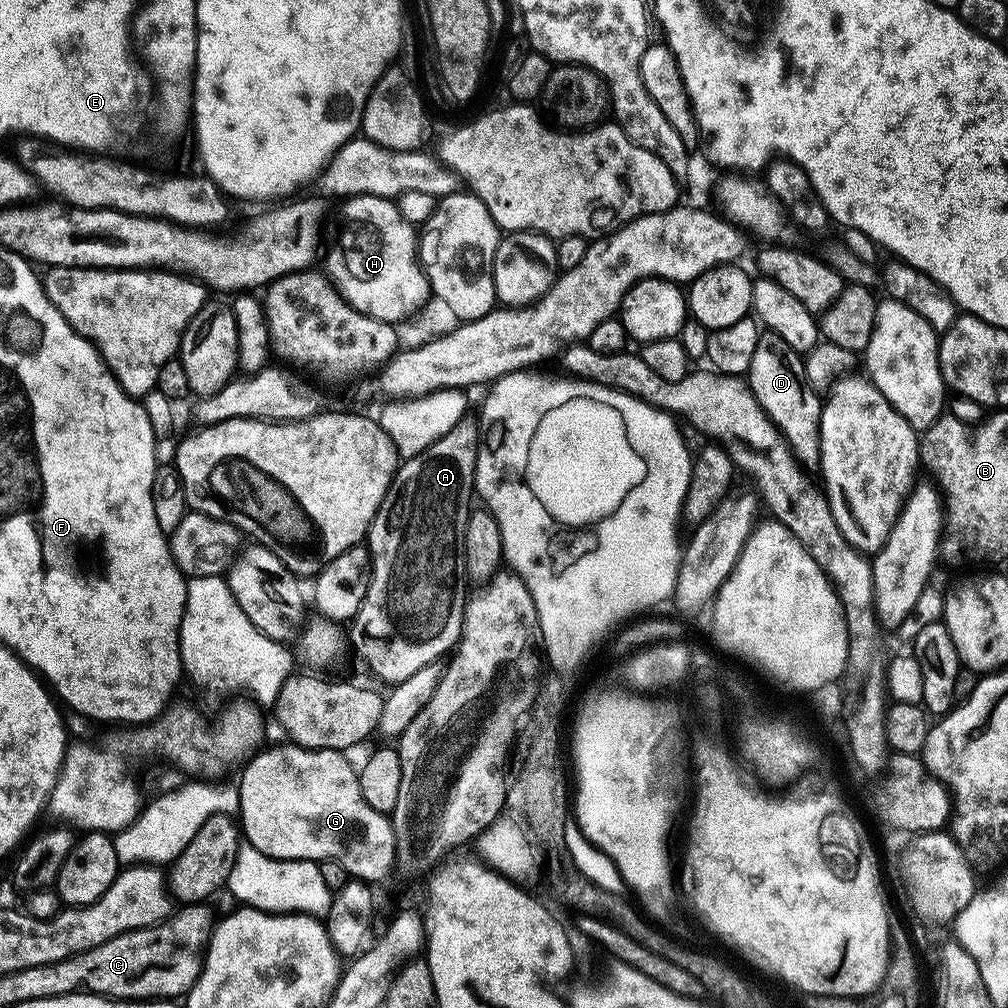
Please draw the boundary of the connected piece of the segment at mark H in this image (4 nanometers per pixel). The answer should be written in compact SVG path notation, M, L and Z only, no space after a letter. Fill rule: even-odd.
M349 196L343 204L344 229L340 232L340 244L334 245L328 252L326 276L353 310L395 325L411 316L430 296L428 278L418 259L417 229L402 218L395 203L387 196Z

